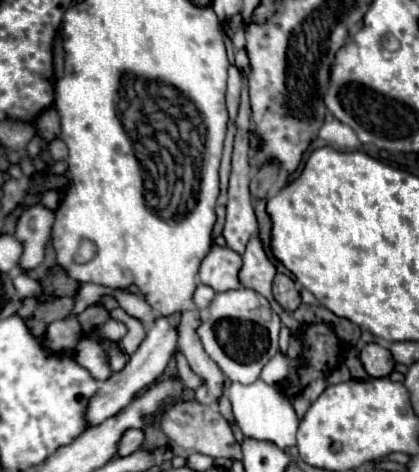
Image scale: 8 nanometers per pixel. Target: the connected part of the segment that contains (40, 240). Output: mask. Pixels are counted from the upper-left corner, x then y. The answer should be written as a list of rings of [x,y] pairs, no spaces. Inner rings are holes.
[[[34,205],[20,215],[14,237],[24,245],[24,253],[20,259],[20,267],[24,271],[36,269],[44,261],[44,249],[50,239],[52,223],[54,211],[48,211],[42,205]]]

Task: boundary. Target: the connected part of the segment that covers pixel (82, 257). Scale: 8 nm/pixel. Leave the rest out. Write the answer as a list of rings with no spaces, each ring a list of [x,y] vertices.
[[[84,239],[82,243],[80,243],[80,247],[78,247],[78,253],[76,253],[76,261],[78,263],[86,263],[86,261],[90,261],[92,257],[94,257],[94,253],[96,253],[96,247],[94,247],[94,243],[90,243],[88,239]]]

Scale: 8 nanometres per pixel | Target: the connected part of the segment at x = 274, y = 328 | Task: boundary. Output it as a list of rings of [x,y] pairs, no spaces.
[[[232,289],[218,293],[210,303],[210,317],[198,327],[206,353],[216,361],[230,381],[254,383],[264,365],[278,353],[280,317],[272,311],[270,301],[252,289]]]

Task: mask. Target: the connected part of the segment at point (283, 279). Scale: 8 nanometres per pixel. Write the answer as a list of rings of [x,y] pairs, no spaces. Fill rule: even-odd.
[[[276,275],[274,285],[272,285],[272,295],[278,301],[278,305],[286,311],[294,311],[302,303],[300,293],[294,287],[294,281],[286,275]]]

